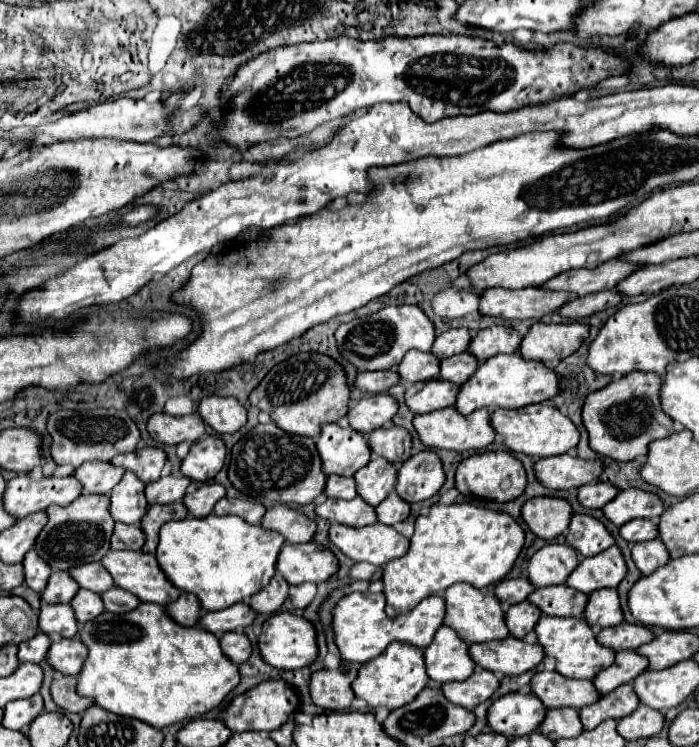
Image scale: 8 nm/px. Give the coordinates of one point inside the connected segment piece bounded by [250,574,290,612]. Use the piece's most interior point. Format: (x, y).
(272, 597)

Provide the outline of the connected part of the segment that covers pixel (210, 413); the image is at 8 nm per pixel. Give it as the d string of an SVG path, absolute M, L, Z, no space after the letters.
M206 396L198 404L198 414L218 434L238 432L246 424L246 408L232 396Z

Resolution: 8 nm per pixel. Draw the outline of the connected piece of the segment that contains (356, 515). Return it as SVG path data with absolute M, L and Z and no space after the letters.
M360 496L352 500L326 500L324 504L316 506L316 514L328 522L340 522L356 528L376 524L376 508L364 504Z

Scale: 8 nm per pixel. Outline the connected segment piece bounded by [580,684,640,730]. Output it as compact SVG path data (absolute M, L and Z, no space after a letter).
M632 684L618 686L610 694L604 694L598 702L586 706L580 710L580 720L586 730L596 728L600 722L614 718L620 720L628 714L632 714L640 706L640 700L636 700L636 694L632 692Z

